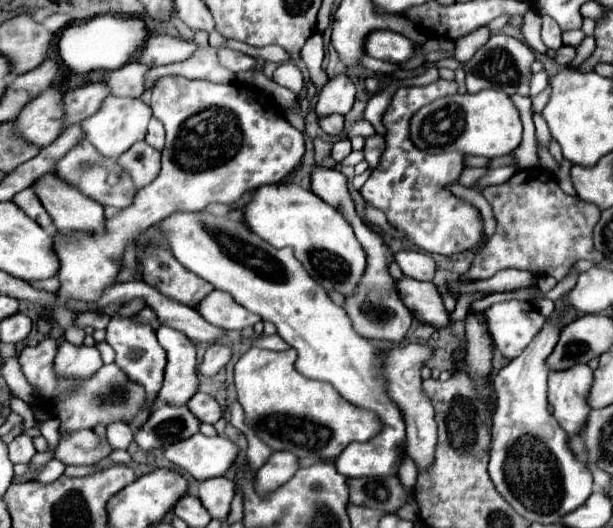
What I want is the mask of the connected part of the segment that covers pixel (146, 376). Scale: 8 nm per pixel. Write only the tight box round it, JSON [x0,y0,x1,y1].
[106,317,166,431]

